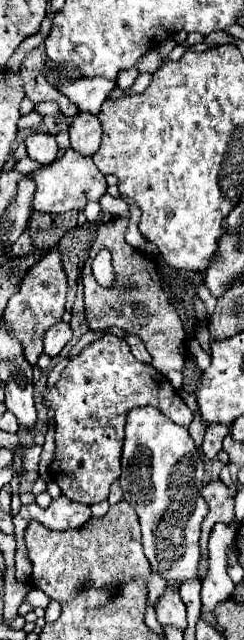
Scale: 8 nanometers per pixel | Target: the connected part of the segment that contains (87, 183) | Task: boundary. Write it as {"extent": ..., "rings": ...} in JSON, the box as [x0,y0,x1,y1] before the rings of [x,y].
{"extent":[31,149,107,213],"rings":[[[67,149],[63,157],[59,157],[53,165],[47,165],[41,171],[31,173],[31,177],[37,183],[33,209],[43,213],[67,213],[71,209],[81,211],[89,201],[99,201],[107,193],[105,175],[93,165],[91,157],[85,157],[75,149]]]}

